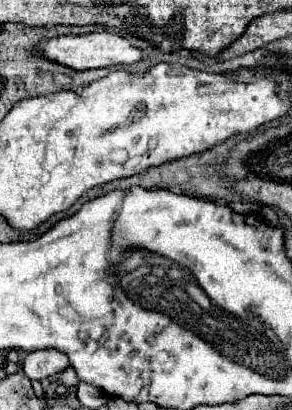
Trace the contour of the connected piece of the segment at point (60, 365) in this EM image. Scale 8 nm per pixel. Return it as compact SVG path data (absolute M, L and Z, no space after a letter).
M44 349L44 351L28 353L22 369L32 381L40 381L40 379L46 379L50 375L64 371L68 365L70 365L70 361L62 351Z

